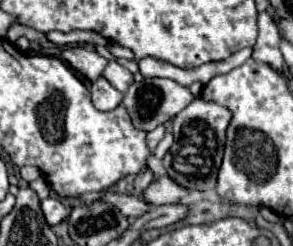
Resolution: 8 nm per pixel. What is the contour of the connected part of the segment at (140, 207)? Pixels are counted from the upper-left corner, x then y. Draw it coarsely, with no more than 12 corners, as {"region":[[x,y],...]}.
{"region":[[107,192],[113,202],[125,216],[139,218],[151,208],[143,198]]}

